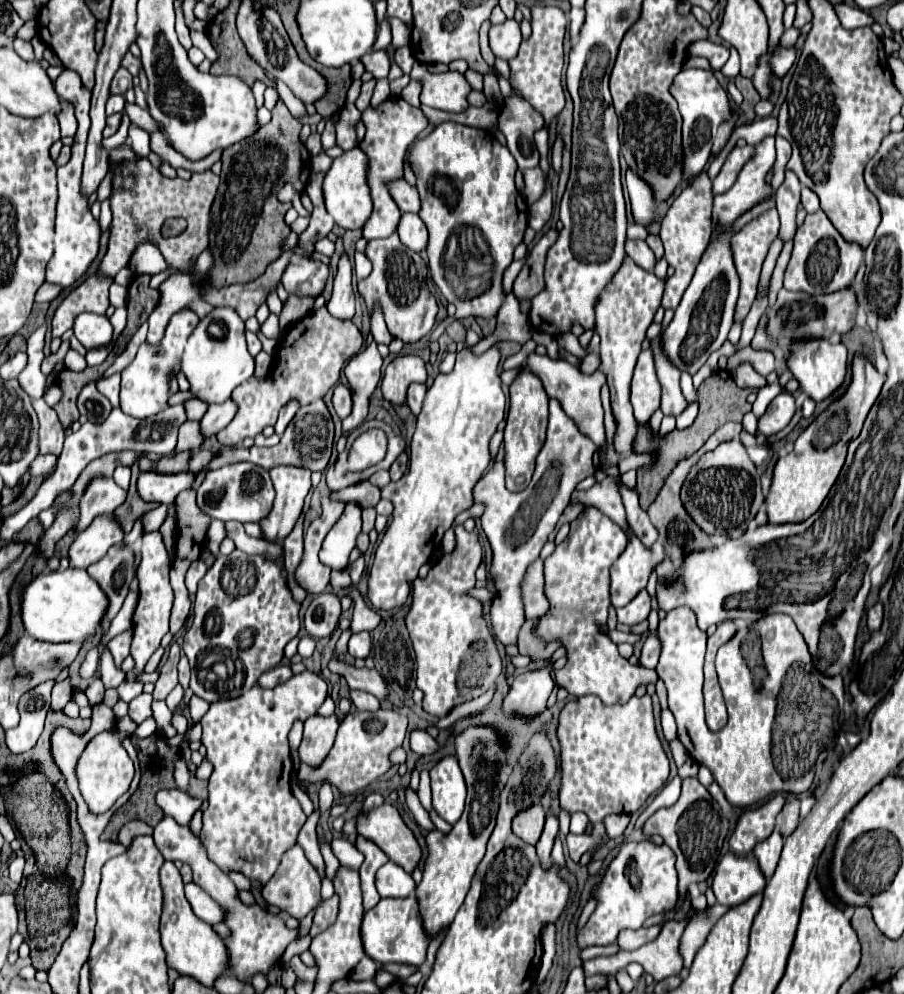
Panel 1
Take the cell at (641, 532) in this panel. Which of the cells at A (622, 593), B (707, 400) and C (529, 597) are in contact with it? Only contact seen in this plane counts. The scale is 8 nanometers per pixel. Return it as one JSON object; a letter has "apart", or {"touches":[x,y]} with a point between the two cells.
{"A":{"touches":[641,541]},"B":{"touches":[638,501]},"C":"apart"}

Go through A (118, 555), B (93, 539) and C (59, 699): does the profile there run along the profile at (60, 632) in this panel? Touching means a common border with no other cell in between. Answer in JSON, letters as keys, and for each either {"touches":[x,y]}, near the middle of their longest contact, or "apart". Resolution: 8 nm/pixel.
{"A":{"touches":[103,592]},"B":{"touches":[77,567]},"C":"apart"}

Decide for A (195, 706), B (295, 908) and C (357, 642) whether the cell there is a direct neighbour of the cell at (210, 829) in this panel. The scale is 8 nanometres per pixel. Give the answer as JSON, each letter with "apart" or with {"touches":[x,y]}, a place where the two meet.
{"A":{"touches":[205,713]},"B":{"touches":[279,863]},"C":"apart"}

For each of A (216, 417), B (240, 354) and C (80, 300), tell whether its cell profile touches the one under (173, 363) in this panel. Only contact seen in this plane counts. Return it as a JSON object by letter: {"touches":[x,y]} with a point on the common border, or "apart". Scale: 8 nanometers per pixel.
{"A":"apart","B":{"touches":[185,344]},"C":"apart"}

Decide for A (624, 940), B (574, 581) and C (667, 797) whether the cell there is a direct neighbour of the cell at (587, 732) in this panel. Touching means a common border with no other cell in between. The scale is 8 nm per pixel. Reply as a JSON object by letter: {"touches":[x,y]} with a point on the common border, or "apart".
{"A":"apart","B":{"touches":[601,699]},"C":{"touches":[654,794]}}

